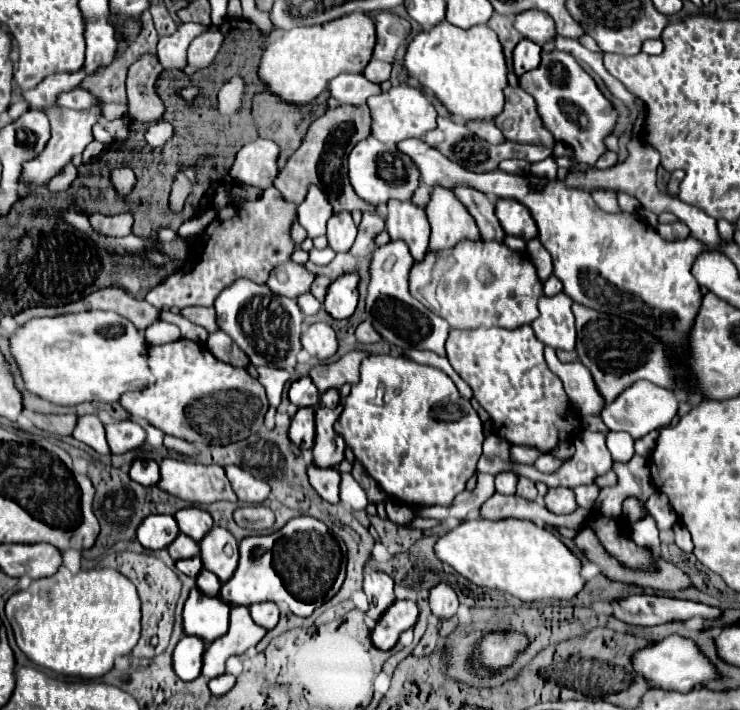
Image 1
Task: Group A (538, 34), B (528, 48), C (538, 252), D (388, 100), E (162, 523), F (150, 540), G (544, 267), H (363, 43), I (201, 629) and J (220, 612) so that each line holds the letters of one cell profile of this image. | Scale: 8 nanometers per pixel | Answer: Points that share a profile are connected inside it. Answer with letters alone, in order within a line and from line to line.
A
B
C G
D
E F
H
I J

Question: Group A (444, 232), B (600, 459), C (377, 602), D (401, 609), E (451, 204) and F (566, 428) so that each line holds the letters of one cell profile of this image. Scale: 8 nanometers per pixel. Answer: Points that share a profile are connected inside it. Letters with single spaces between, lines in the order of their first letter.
A E
B
C
D
F

